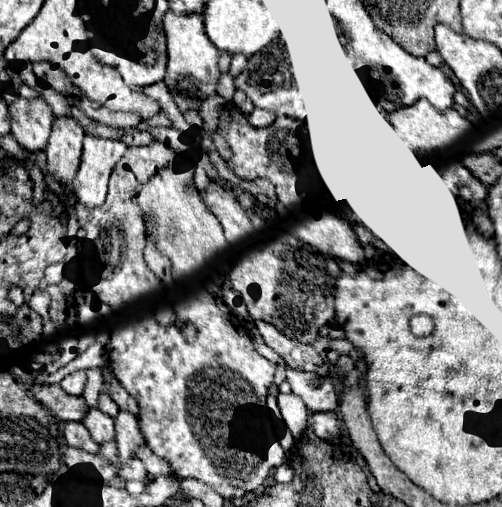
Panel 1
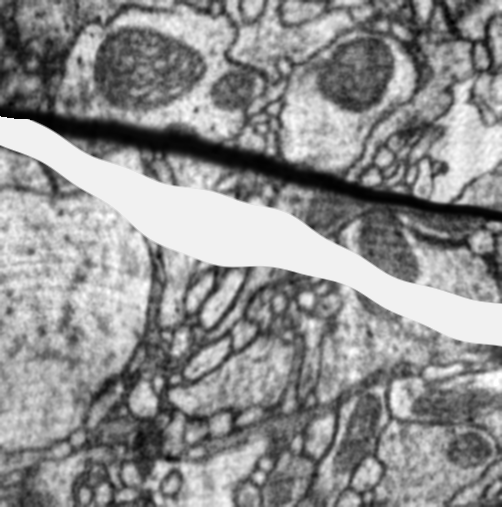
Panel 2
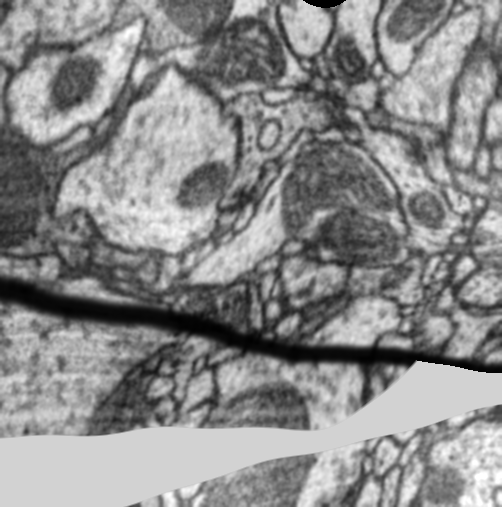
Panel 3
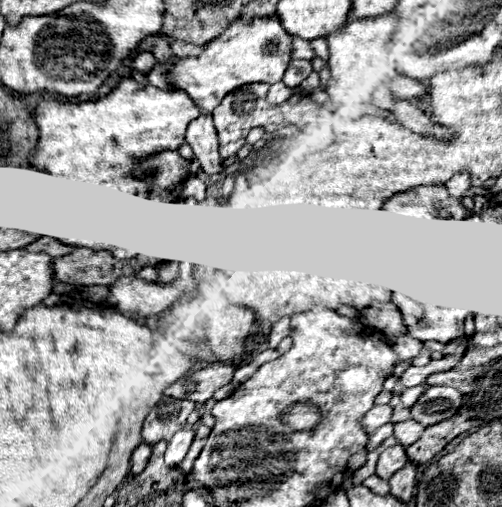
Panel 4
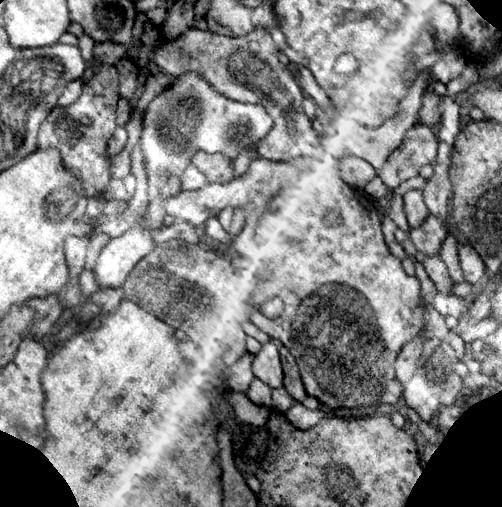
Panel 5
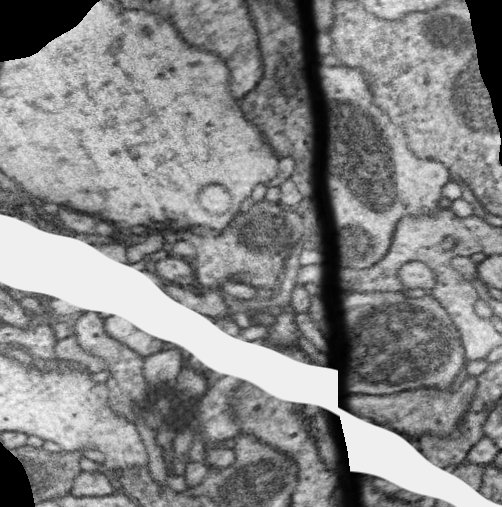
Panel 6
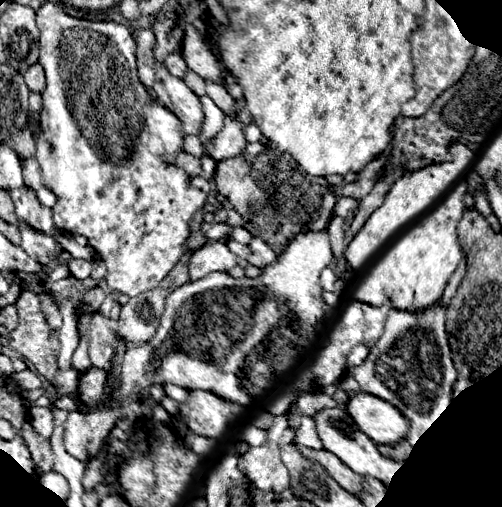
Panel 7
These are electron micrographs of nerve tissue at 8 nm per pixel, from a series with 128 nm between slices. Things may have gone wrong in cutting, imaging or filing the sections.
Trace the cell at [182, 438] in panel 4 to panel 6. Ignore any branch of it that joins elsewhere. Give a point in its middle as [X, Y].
[126, 328]

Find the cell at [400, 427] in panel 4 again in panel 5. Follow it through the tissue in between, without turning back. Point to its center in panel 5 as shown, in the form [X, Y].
[417, 213]

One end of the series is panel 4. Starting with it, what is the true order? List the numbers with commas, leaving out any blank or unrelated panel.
4, 1, 5, 3, 7, 6, 2

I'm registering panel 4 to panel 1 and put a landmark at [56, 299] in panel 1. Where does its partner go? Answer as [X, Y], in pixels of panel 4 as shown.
[489, 346]

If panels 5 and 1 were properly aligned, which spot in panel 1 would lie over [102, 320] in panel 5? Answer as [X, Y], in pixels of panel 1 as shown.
[362, 263]

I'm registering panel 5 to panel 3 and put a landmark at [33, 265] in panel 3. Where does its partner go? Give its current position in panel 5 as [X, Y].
[23, 359]

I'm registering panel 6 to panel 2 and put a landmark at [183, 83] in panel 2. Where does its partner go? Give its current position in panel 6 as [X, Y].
[360, 200]

